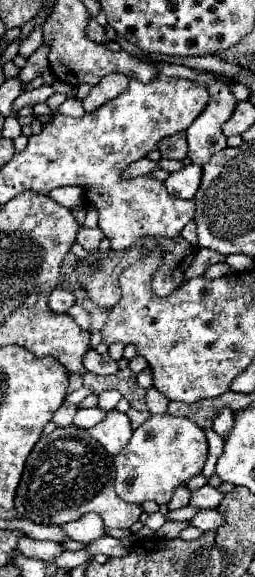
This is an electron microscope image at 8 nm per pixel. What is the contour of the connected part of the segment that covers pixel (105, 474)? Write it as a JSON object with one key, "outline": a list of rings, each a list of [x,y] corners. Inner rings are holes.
{"outline":[[[56,428],[50,436],[40,438],[38,444],[32,448],[24,474],[20,480],[20,488],[16,490],[16,510],[26,516],[28,520],[36,524],[62,524],[78,520],[80,516],[88,512],[98,512],[106,524],[106,528],[130,528],[134,522],[138,522],[142,514],[140,504],[128,504],[120,500],[114,492],[114,458],[104,452],[104,448],[86,432],[80,428]]]}

